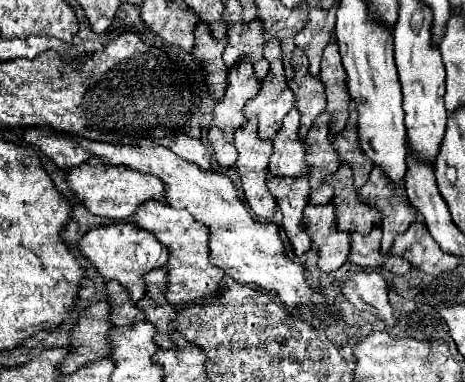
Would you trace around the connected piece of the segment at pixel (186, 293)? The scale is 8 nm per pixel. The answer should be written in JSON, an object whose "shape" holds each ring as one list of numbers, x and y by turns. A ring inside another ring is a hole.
{"shape":[[148,200,136,208,134,222,140,228,150,230,168,250,170,250,170,260,168,260,168,290,166,298,172,304,192,304,202,298,210,298,218,294,222,288,224,280,224,270,218,266,212,266,208,260,208,228,202,226,202,222,196,222,192,214,186,210,176,210,172,206,166,206,164,200]]}

